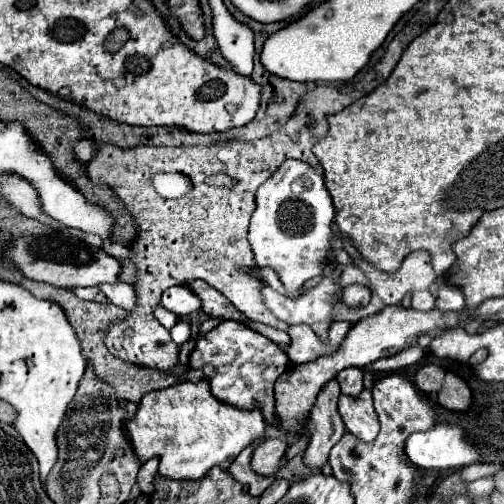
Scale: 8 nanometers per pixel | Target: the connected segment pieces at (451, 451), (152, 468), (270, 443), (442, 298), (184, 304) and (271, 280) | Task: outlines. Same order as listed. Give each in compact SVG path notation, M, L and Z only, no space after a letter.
M438 423L428 431L420 431L406 441L408 459L428 469L458 469L480 461L480 451L468 441L460 425Z
M156 457L148 459L148 461L140 467L138 485L140 485L140 491L142 491L144 495L154 493L154 477L156 477L156 471L158 471L158 459L156 459Z
M264 439L252 455L252 469L264 477L276 475L282 467L286 449L288 449L288 443L282 439Z
M442 283L436 297L436 309L438 311L451 311L464 308L465 299L463 293L456 287Z
M178 285L178 287L170 287L162 293L160 305L178 317L186 317L200 309L200 299L196 299L196 295L192 295L192 291L188 291L188 287Z
M256 269L256 277L260 277L262 283L268 283L272 289L284 291L284 289L282 289L282 283L280 283L280 279L278 279L278 275L276 275L272 269Z

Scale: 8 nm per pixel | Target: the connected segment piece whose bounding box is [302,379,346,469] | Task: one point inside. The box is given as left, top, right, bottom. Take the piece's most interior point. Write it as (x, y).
(326, 426)

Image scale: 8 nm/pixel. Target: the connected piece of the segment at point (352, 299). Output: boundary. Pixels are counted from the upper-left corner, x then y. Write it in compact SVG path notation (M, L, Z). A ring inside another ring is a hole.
M348 285L342 289L342 301L346 305L366 305L370 301L370 289L364 285Z

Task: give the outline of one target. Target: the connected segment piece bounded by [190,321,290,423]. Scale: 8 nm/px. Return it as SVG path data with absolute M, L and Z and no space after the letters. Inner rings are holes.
M222 321L216 329L198 337L196 349L190 355L190 367L204 371L204 377L210 381L212 395L216 399L222 399L224 403L230 403L230 405L240 407L240 409L258 405L268 423L274 423L274 383L288 369L288 363L290 363L290 359L288 359L284 349L280 349L268 337L264 337L264 335L260 335L260 333L252 331L250 327L236 323L236 321Z

